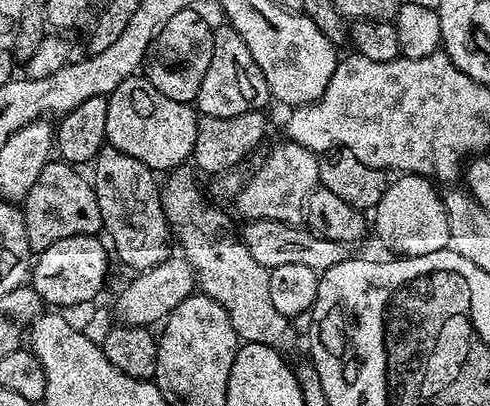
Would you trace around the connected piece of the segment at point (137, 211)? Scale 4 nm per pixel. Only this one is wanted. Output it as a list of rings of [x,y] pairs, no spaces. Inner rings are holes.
[[[105,146],[91,165],[90,179],[98,198],[98,210],[102,210],[103,231],[108,232],[107,239],[115,259],[117,256],[126,267],[136,268],[132,270],[137,273],[163,264],[170,255],[170,225],[162,210],[157,173],[138,158],[130,158],[130,154],[122,154],[122,150]]]

